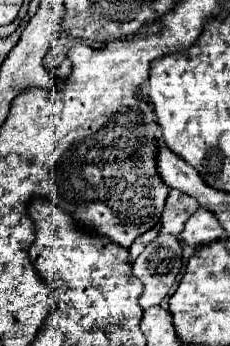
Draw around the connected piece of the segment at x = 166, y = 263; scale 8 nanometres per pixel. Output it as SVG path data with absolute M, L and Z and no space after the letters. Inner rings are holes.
M159 234L145 246L139 258L133 262L133 274L143 282L143 294L139 304L143 310L157 306L169 294L177 274L181 270L181 244L175 236Z

